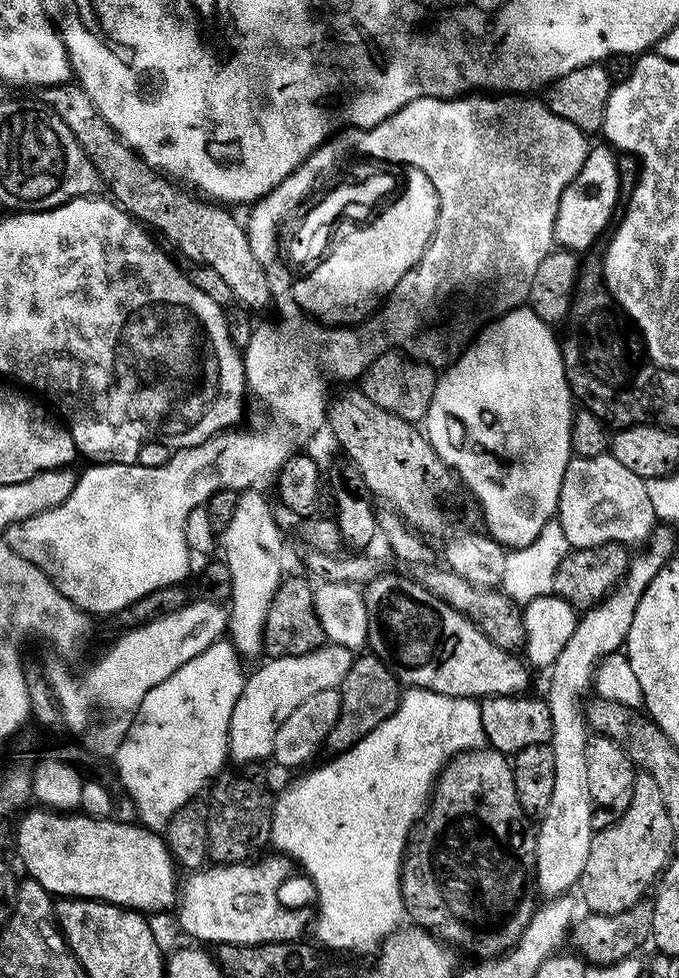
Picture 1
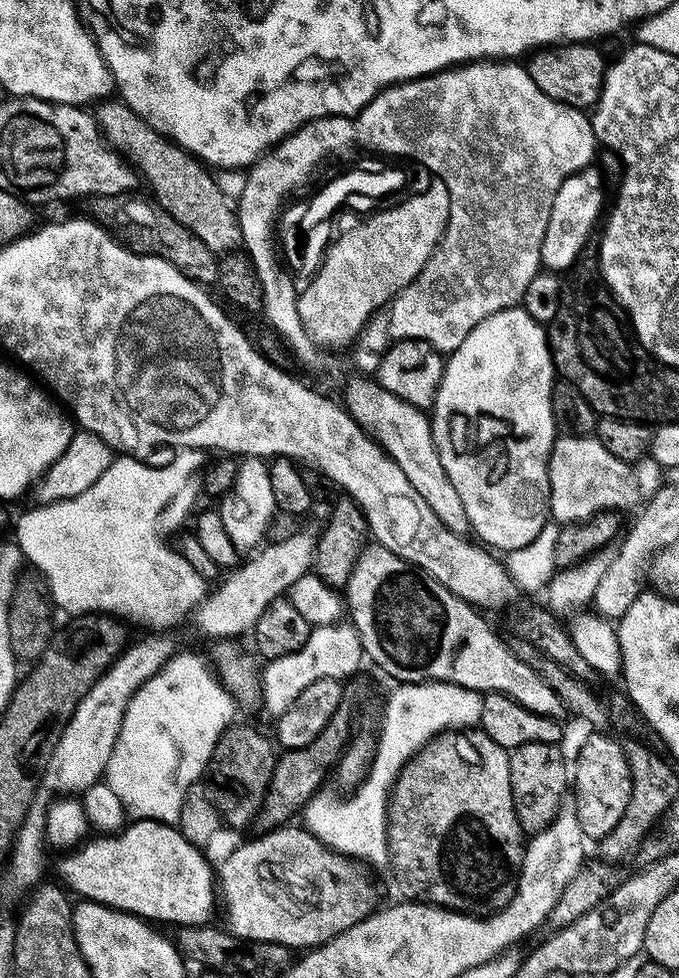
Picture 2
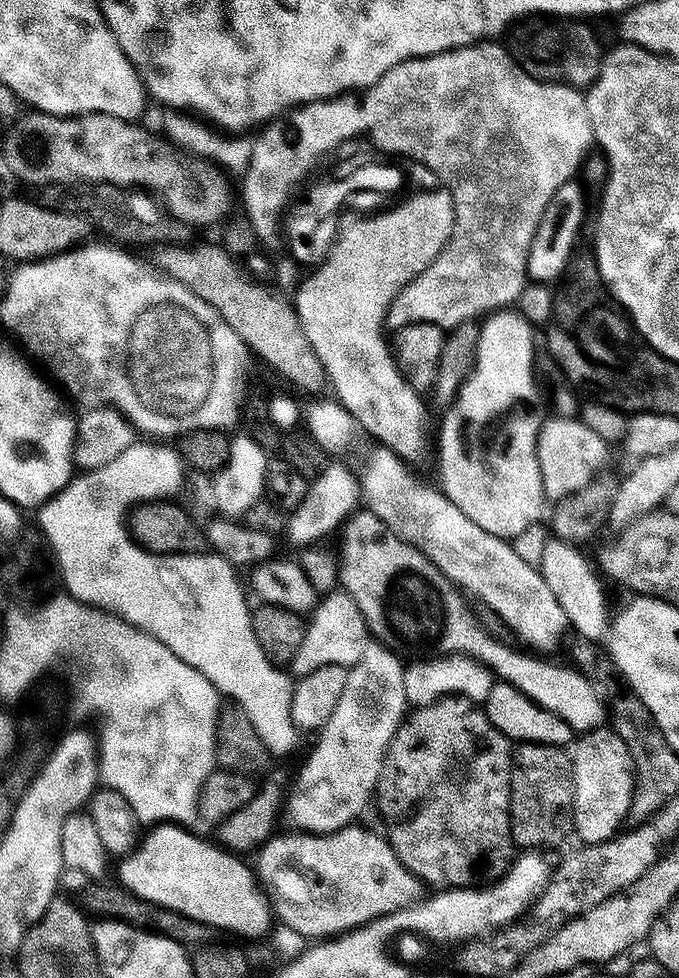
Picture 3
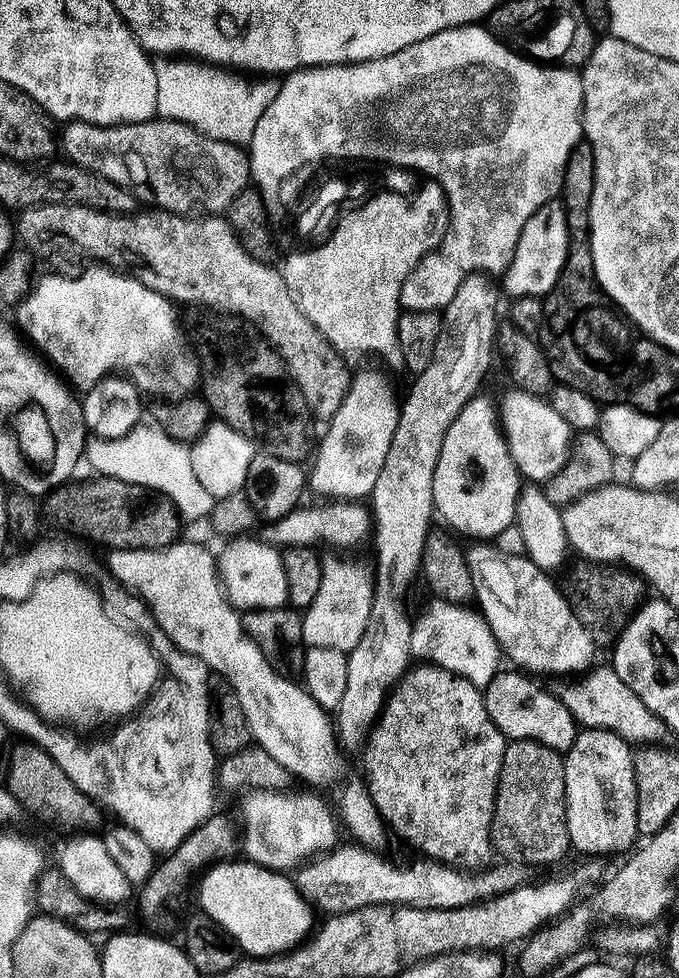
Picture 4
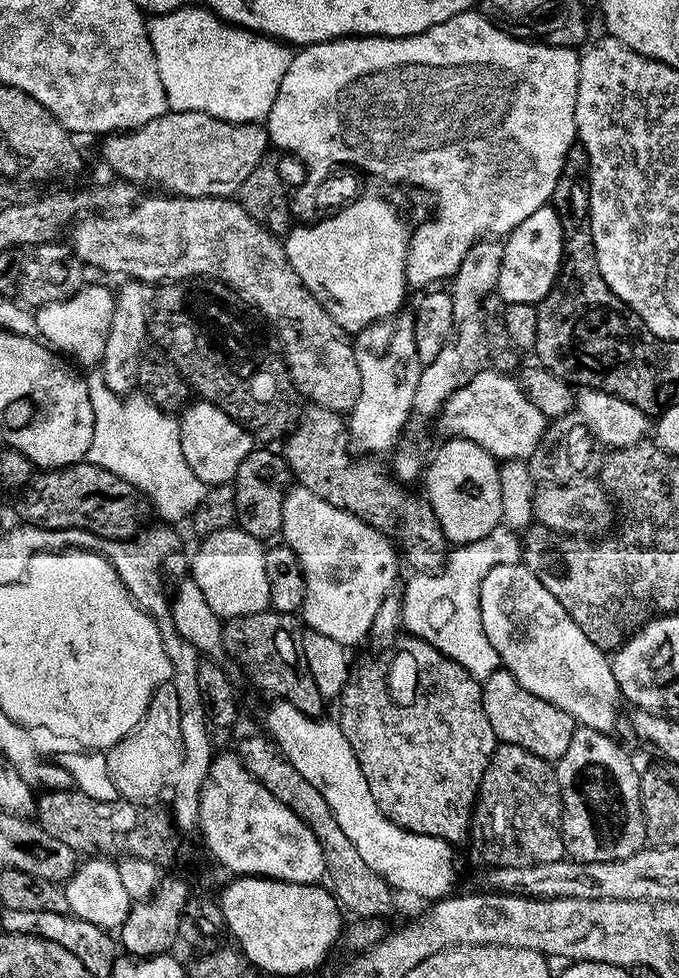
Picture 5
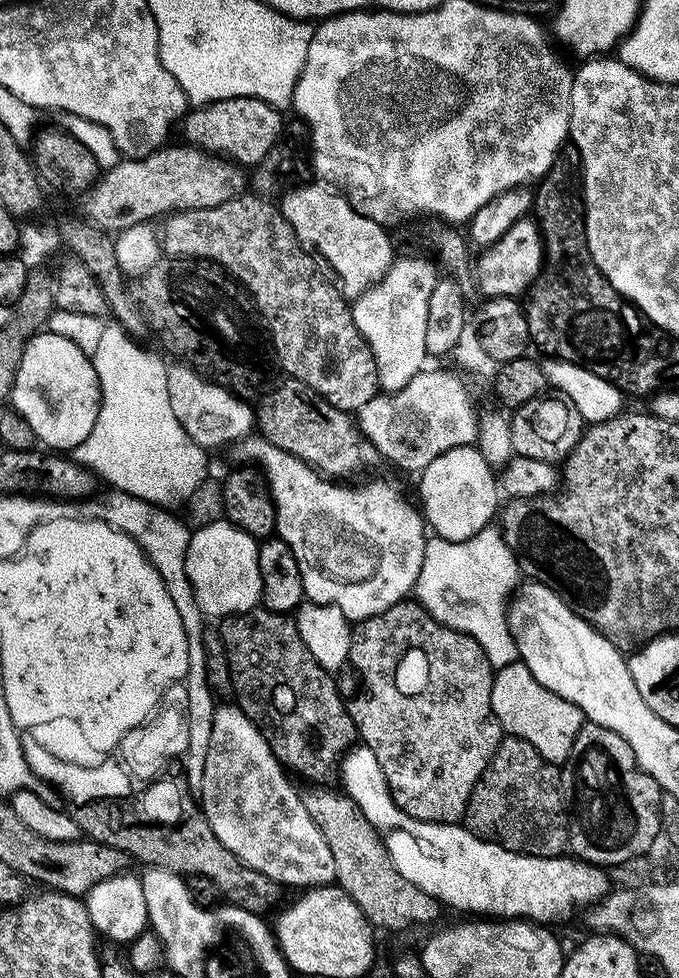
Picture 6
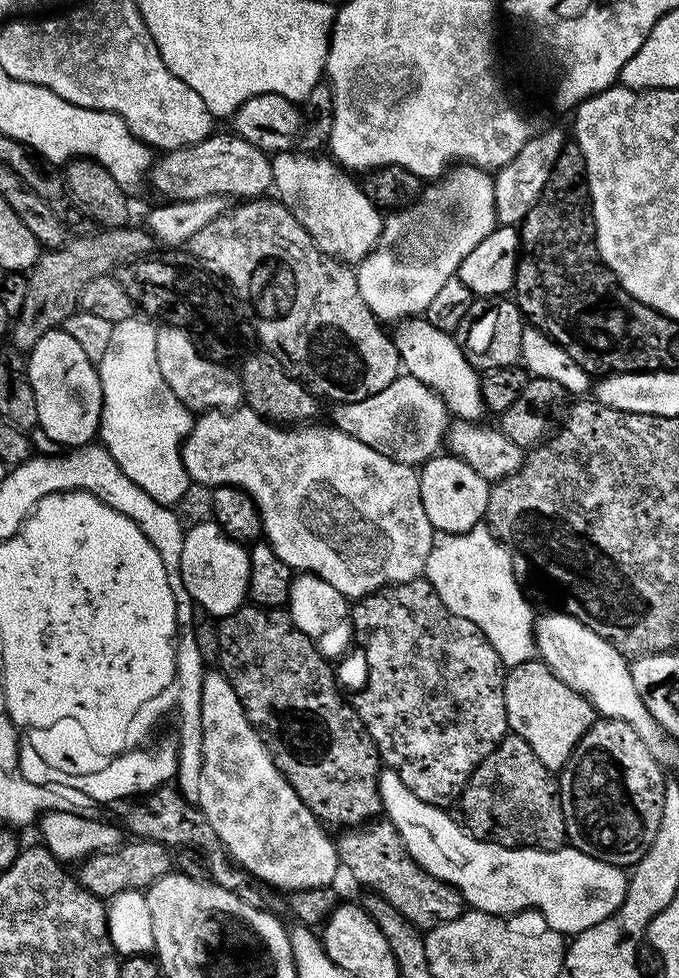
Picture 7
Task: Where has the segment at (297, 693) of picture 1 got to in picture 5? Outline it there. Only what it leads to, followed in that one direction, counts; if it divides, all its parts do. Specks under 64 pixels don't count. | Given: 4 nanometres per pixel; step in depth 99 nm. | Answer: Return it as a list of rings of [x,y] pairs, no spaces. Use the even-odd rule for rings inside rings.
[[[289,487],[288,496],[284,500],[280,532],[282,537],[284,536],[283,543],[296,551],[296,556],[300,559],[300,568],[304,571],[304,620],[310,627],[317,628],[317,633],[327,636],[330,640],[337,640],[345,646],[353,646],[352,644],[369,635],[375,614],[378,613],[383,600],[394,589],[392,587],[396,584],[400,564],[402,568],[397,545],[392,545],[387,534],[379,532],[375,527],[379,528],[363,516],[356,516],[345,508],[336,508],[330,502],[318,498],[318,494],[314,494],[308,488]]]

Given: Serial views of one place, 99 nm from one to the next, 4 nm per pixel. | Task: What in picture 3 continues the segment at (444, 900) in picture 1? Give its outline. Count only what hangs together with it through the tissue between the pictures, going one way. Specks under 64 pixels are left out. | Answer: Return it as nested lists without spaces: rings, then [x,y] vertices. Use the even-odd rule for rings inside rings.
[[[446,696],[443,700],[436,700],[433,704],[425,704],[409,711],[400,723],[389,742],[382,762],[381,774],[377,780],[374,804],[380,807],[380,816],[388,827],[386,839],[393,848],[394,854],[401,860],[402,866],[423,881],[425,885],[433,889],[446,888],[474,888],[477,885],[487,886],[495,884],[503,878],[512,866],[514,859],[514,845],[512,843],[512,816],[508,812],[508,804],[512,800],[512,757],[513,745],[507,736],[502,735],[490,722],[490,718],[484,713],[483,707],[475,700],[469,700],[467,696]]]

